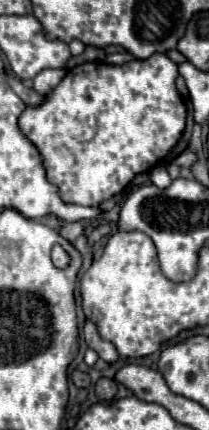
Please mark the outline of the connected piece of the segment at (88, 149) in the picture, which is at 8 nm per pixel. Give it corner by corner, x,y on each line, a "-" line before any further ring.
152,55
150,59
124,65
90,61
70,69
42,105
26,107
20,115
20,129
38,147
48,179
58,185
66,203
94,207
122,193
138,173
152,169
170,153
186,127
186,105
174,85
176,77
178,65
166,55

